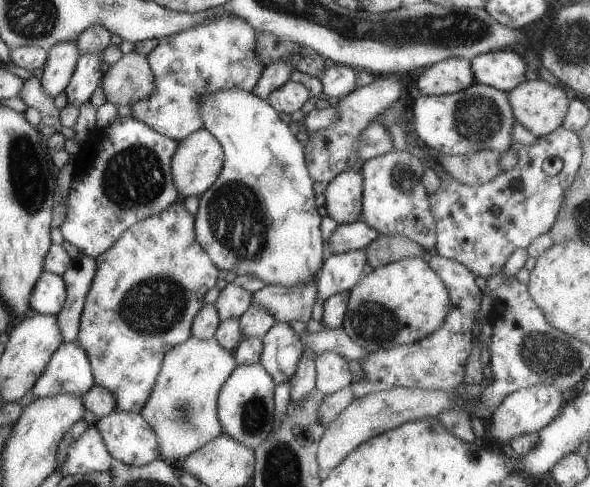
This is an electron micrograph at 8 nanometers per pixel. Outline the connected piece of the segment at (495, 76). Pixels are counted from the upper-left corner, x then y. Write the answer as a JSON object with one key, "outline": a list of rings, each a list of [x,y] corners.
{"outline":[[[511,49],[477,55],[471,65],[475,82],[510,92],[525,81],[526,61]]]}

